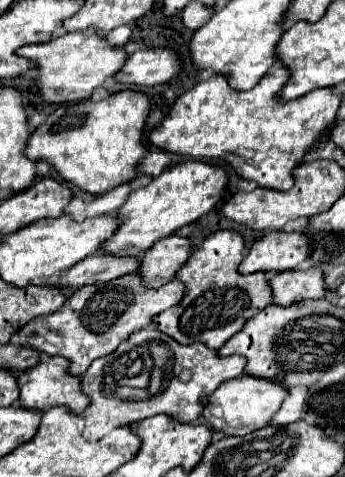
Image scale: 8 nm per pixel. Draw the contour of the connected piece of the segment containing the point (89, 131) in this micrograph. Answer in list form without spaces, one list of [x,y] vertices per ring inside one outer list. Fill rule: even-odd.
[[[119,91],[103,101],[79,101],[57,107],[43,125],[37,127],[37,131],[31,135],[27,143],[27,157],[35,161],[49,161],[63,179],[75,183],[79,189],[89,191],[93,195],[107,193],[123,183],[133,181],[139,175],[139,161],[149,153],[147,143],[143,141],[143,129],[147,113],[151,111],[151,99],[141,91]]]

